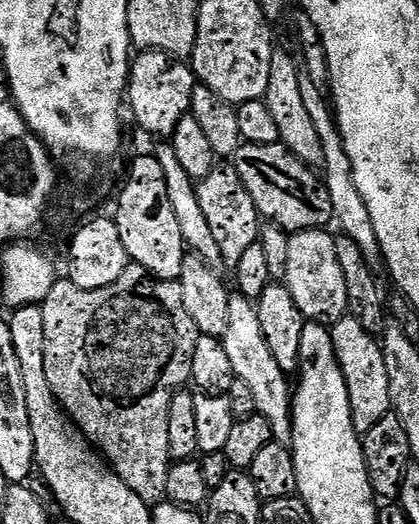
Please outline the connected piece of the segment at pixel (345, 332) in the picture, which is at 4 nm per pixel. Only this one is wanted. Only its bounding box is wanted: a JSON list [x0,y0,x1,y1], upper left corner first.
[331,315,393,435]

